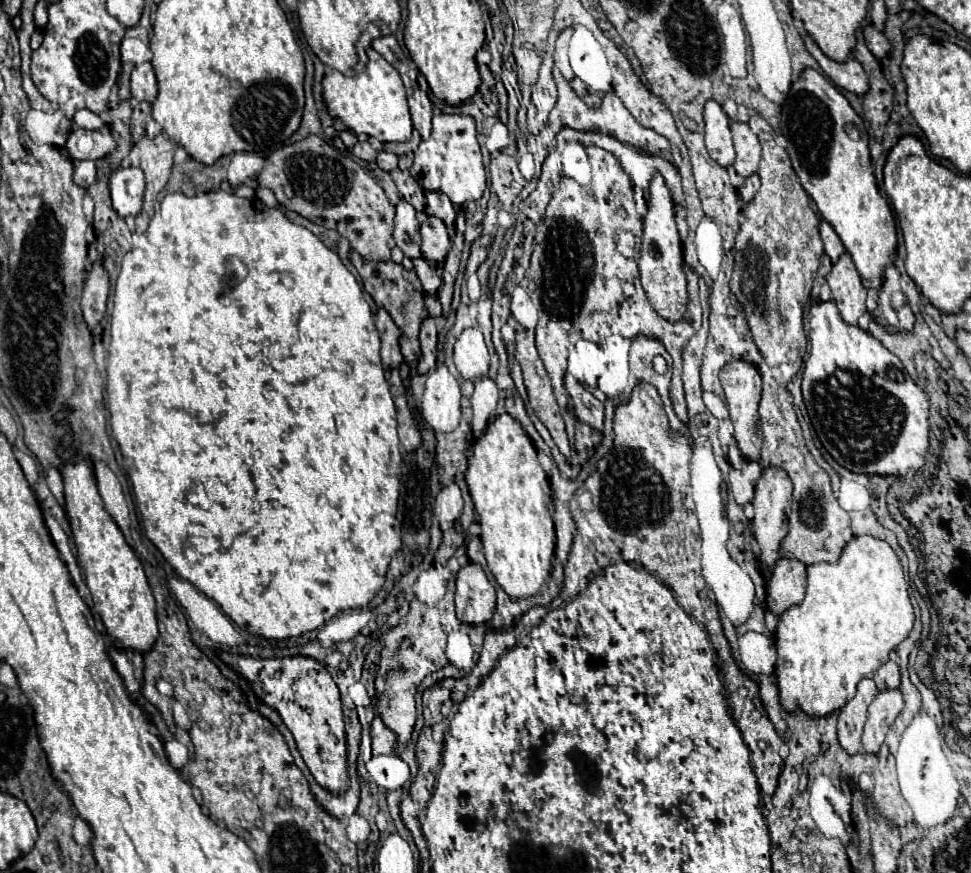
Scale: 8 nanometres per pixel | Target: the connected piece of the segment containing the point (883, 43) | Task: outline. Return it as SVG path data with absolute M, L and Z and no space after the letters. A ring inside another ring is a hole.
M868 24L864 28L864 38L866 38L866 44L870 48L870 52L876 56L876 58L884 58L888 52L890 52L890 42L888 38L884 36L884 32L876 30L872 24Z

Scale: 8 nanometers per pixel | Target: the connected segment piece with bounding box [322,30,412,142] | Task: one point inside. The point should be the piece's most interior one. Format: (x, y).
(375, 103)

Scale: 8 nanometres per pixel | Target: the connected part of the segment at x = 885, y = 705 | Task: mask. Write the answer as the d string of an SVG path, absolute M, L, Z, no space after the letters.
M882 690L868 706L868 720L862 734L862 746L866 752L878 752L890 724L896 720L904 706L900 690Z

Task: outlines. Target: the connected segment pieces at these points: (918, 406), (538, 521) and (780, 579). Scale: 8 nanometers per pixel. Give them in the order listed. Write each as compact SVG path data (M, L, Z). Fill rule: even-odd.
M834 300L814 302L808 324L810 356L804 360L802 396L822 446L838 464L852 472L904 476L910 468L918 470L924 464L924 454L928 450L928 400L908 376L900 358L860 326L846 324L840 318Z
M500 414L494 422L488 424L482 436L472 442L472 454L468 458L466 468L466 484L476 506L478 524L482 528L480 540L484 546L484 556L490 572L496 576L496 582L506 590L506 594L512 600L534 596L540 590L540 586L548 580L552 564L550 560L554 556L556 534L548 508L552 502L552 490L538 462L538 454L530 436L524 432L520 422L514 420L510 414Z
M780 558L768 582L768 608L780 616L792 604L800 604L806 592L806 564L796 558Z

